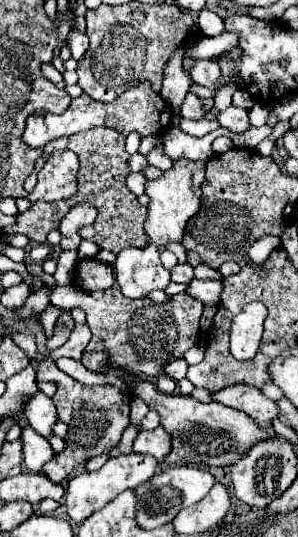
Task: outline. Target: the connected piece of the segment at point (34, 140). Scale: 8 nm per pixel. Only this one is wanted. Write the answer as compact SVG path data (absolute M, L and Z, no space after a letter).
M140 82L138 86L126 90L116 100L106 102L106 104L96 102L90 96L82 94L82 96L74 98L70 102L68 110L62 114L48 114L48 112L32 114L26 122L26 130L22 134L22 140L30 148L44 148L48 142L52 142L56 138L72 136L76 132L82 132L82 130L88 130L94 126L108 126L108 128L118 130L124 136L128 136L130 132L138 132L142 138L158 136L158 134L162 134L162 98L158 92L154 92L150 88L148 82Z

